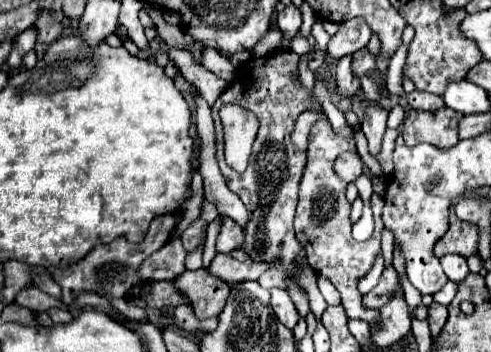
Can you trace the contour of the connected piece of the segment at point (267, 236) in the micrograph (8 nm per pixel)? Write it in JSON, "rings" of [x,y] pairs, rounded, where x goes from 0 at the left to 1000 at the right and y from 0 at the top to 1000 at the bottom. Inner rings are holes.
{"rings":[[[562,145],[550,162],[542,156],[542,162],[505,173],[501,185],[485,196],[468,247],[432,298],[432,332],[440,355],[440,452],[444,452],[448,486],[460,509],[464,537],[493,565],[505,605],[513,611],[513,628],[497,651],[501,685],[493,707],[521,741],[554,741],[554,736],[574,741],[570,753],[550,759],[525,793],[525,804],[538,821],[582,815],[578,787],[599,781],[599,730],[615,702],[599,668],[595,628],[599,628],[599,599],[607,577],[607,526],[623,469],[623,435],[607,429],[591,401],[591,378],[599,366],[603,332],[627,304],[627,259],[611,241],[607,207],[603,207],[607,168],[611,162],[595,145]],[[456,293],[481,293],[497,304],[513,315],[530,344],[530,366],[513,418],[509,469],[497,491],[481,491],[456,463],[456,395],[452,395],[452,349],[444,327]]]}

